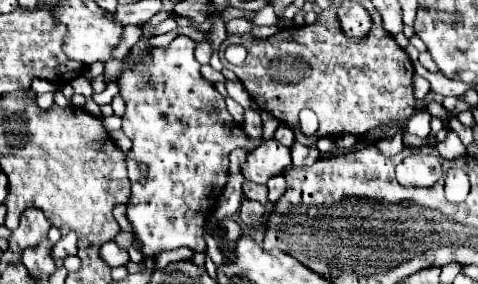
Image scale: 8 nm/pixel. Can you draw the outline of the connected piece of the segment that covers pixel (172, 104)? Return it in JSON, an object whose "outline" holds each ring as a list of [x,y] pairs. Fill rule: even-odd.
{"outline":[[[178,34],[170,46],[166,48],[152,48],[154,52],[154,64],[152,66],[144,66],[144,64],[136,64],[132,70],[126,70],[120,80],[118,80],[118,86],[120,86],[120,96],[124,98],[126,102],[126,112],[122,116],[122,130],[124,134],[132,140],[132,150],[126,154],[126,164],[128,164],[128,178],[132,182],[132,196],[128,200],[128,220],[132,224],[132,232],[136,236],[136,240],[140,242],[140,252],[142,256],[158,256],[160,252],[164,250],[178,250],[178,248],[190,248],[194,252],[204,252],[206,250],[206,240],[204,240],[204,226],[208,222],[208,218],[212,216],[214,208],[216,208],[216,200],[220,196],[220,190],[228,178],[228,154],[238,148],[238,146],[244,146],[244,148],[254,148],[254,142],[252,140],[246,140],[244,132],[240,130],[240,126],[234,122],[234,118],[228,114],[226,110],[226,104],[224,104],[224,98],[218,94],[218,90],[214,88],[214,84],[206,82],[200,74],[200,62],[194,58],[194,48],[196,48],[196,42],[184,34]]]}

